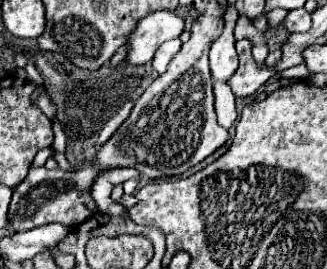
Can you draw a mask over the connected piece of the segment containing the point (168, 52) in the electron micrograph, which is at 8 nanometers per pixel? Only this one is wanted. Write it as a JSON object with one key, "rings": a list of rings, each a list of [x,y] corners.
{"rings":[[[176,38],[176,40],[170,40],[170,42],[164,42],[158,50],[156,50],[156,54],[154,54],[154,60],[152,60],[152,66],[154,66],[154,70],[158,72],[158,74],[162,74],[164,70],[166,70],[166,66],[168,66],[168,62],[172,60],[172,56],[180,50],[180,38]]]}

